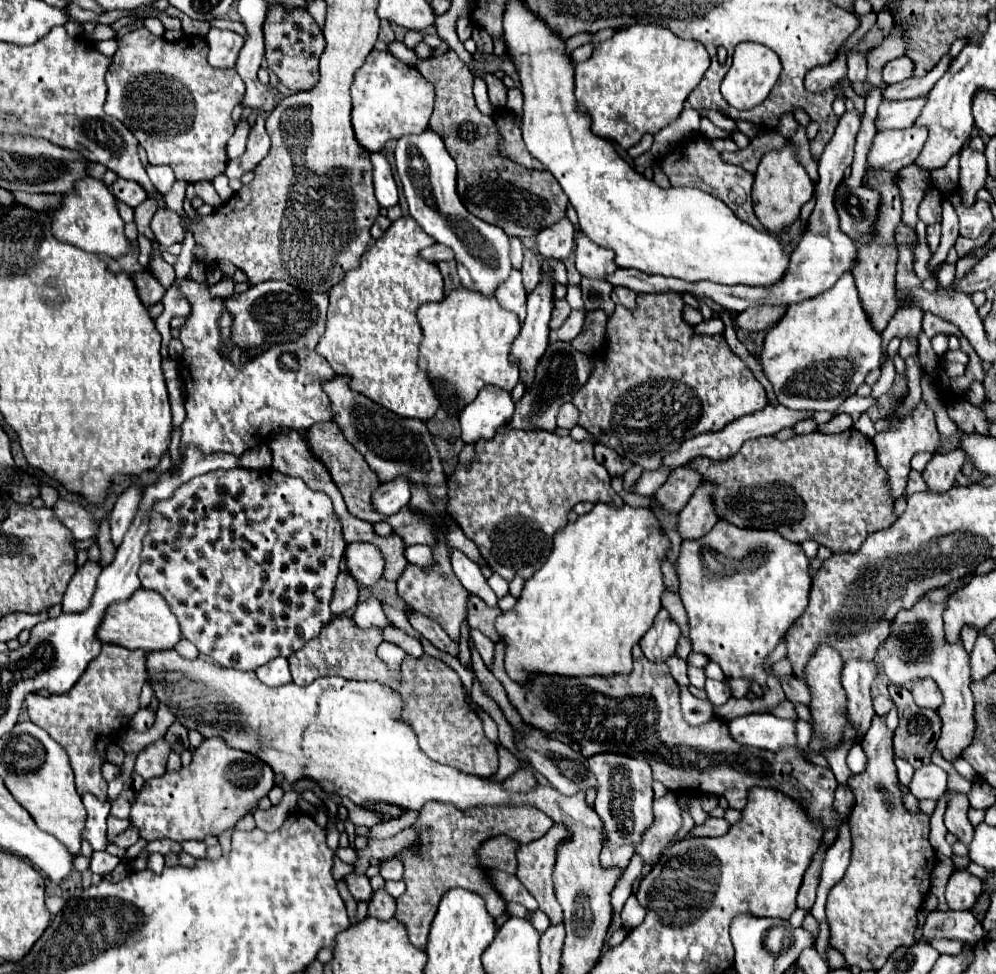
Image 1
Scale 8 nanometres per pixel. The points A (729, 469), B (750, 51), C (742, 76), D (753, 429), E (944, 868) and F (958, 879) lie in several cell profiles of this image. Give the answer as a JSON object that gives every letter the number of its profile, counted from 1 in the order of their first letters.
{"A":1,"B":2,"C":2,"D":3,"E":4,"F":5}

